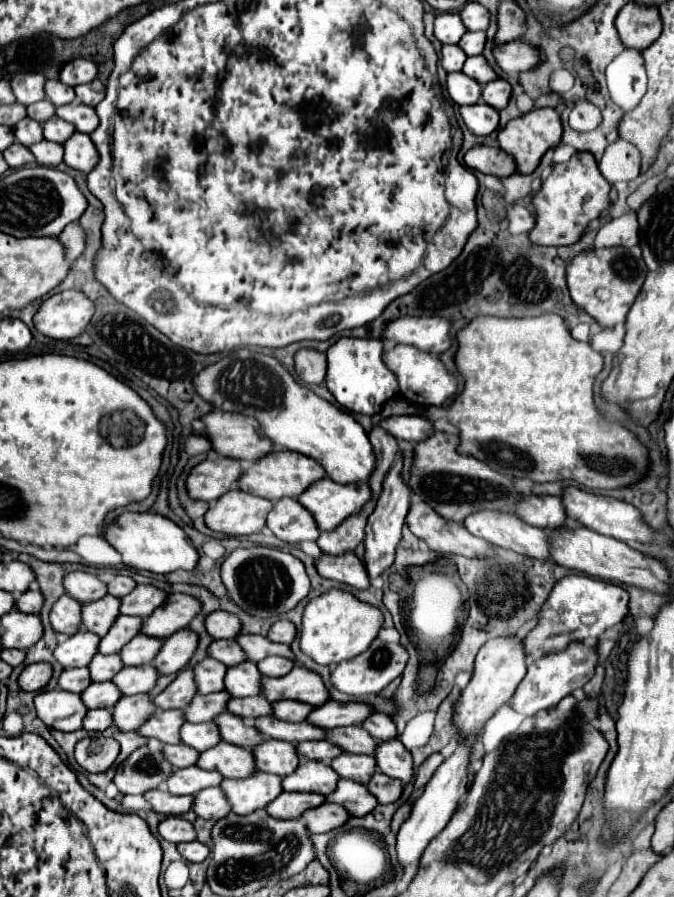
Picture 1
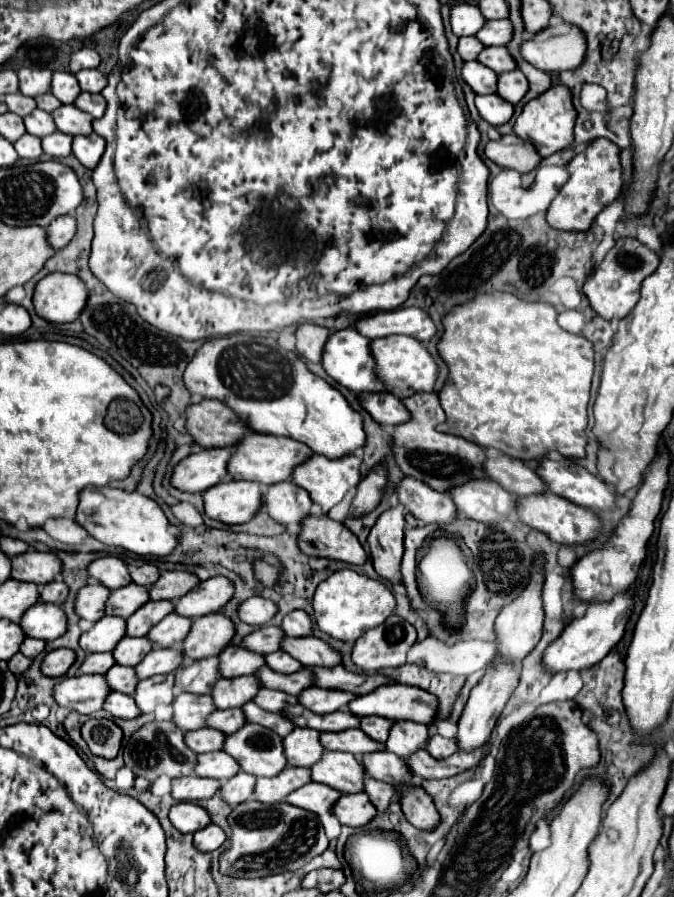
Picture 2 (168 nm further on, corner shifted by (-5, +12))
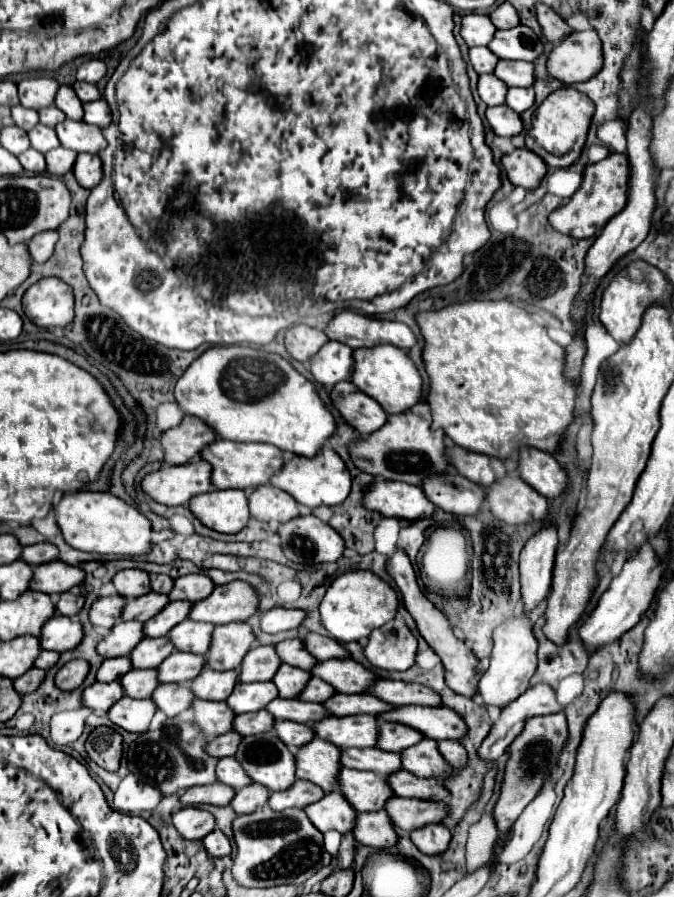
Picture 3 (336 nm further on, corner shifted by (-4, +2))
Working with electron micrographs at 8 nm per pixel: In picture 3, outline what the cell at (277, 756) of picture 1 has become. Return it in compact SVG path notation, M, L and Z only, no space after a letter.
M314 737L310 743L302 745L296 759L296 777L308 779L316 785L320 785L326 793L334 789L338 781L338 769L340 769L340 749L334 747L328 741L322 741Z

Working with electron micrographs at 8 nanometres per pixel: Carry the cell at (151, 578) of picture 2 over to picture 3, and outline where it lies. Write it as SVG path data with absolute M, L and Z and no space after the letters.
M150 575L150 589L154 591L154 593L170 593L170 589L172 589L172 579L168 577L168 575Z

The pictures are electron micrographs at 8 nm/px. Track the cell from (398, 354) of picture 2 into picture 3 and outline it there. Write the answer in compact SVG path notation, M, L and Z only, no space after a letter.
M394 345L356 349L354 351L352 383L360 391L364 391L372 399L376 399L384 407L384 411L390 415L402 413L402 411L406 411L406 409L410 409L422 401L422 383L424 383L422 375L418 373L410 355L406 351L394 347Z

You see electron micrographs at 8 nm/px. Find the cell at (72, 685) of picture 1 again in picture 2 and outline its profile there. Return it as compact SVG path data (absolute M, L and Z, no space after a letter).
M91 653L81 665L81 673L107 673L115 665L113 653Z

